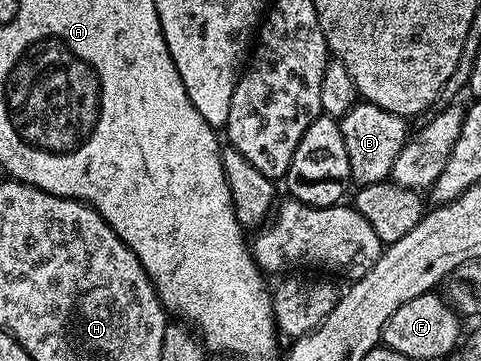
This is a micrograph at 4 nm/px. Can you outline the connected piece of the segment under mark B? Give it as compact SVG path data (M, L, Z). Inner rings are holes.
M361 100L353 109L346 111L346 115L339 118L342 131L342 143L346 143L346 159L350 159L350 175L357 186L373 185L389 180L392 176L394 159L398 159L398 151L410 140L409 122L405 118L394 115L377 105L371 105L369 101Z

